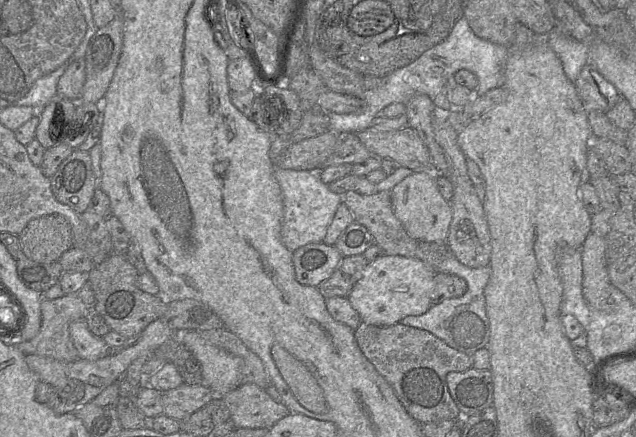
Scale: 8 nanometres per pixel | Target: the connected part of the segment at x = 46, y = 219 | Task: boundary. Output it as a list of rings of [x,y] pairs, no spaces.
[[[52,214],[31,220],[18,236],[20,247],[34,262],[56,262],[73,246],[69,222]]]

